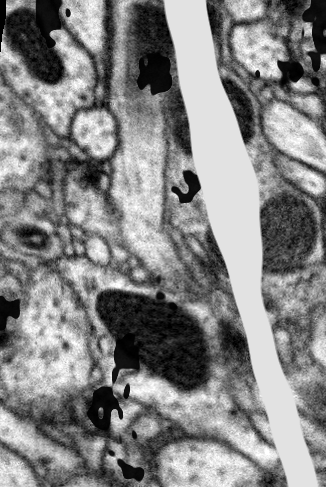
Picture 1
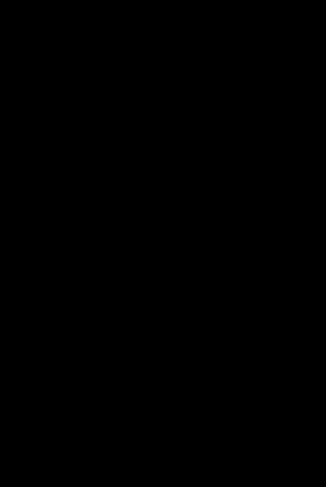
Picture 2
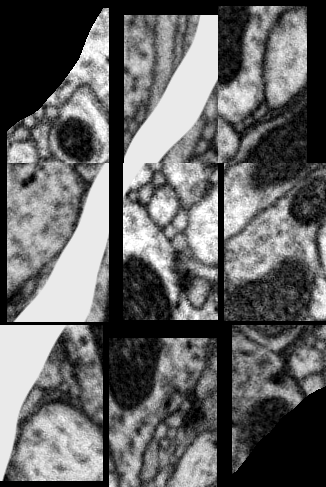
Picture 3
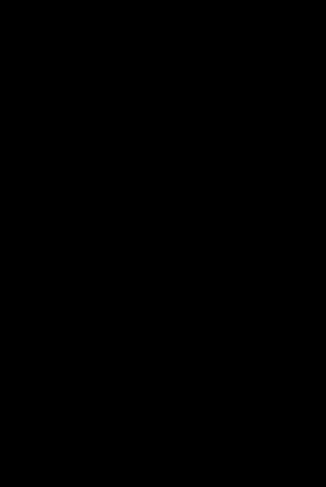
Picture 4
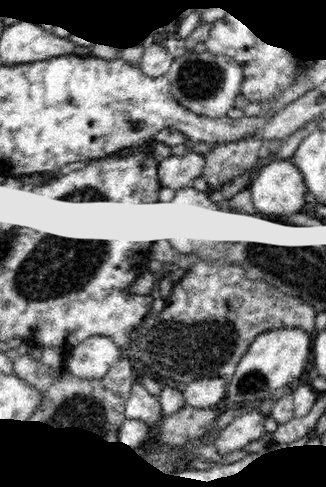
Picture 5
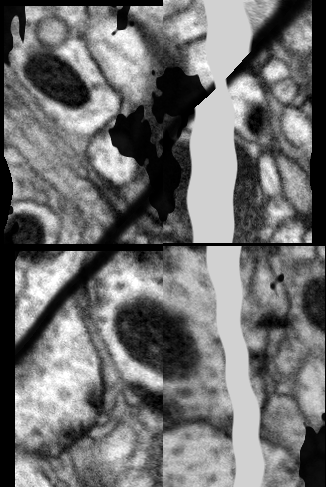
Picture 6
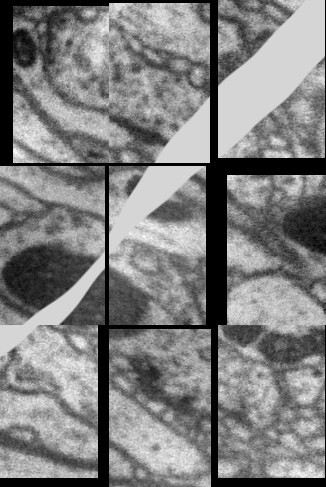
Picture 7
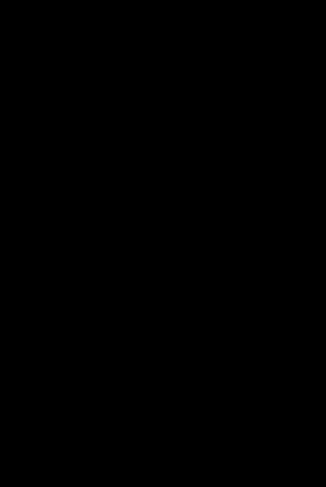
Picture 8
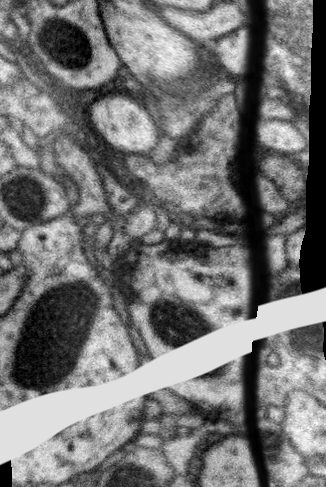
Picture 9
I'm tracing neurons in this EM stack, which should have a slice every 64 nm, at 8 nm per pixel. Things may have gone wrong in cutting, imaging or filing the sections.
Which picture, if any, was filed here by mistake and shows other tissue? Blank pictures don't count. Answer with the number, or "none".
7

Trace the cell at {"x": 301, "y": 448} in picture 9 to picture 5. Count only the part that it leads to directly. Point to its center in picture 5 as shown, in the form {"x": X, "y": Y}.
{"x": 4, "y": 400}

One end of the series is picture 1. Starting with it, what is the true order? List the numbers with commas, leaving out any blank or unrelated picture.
1, 3, 5, 6, 9

